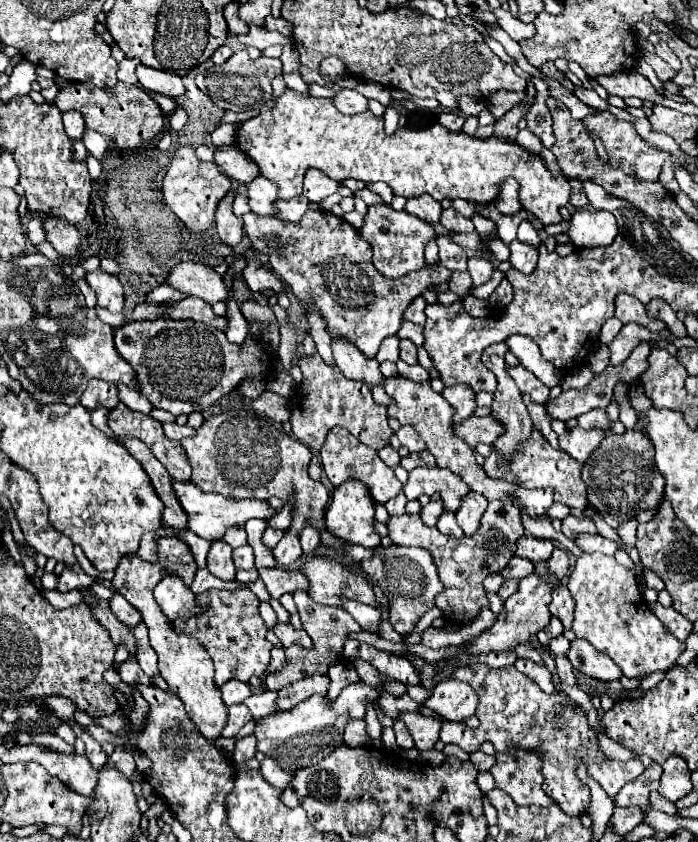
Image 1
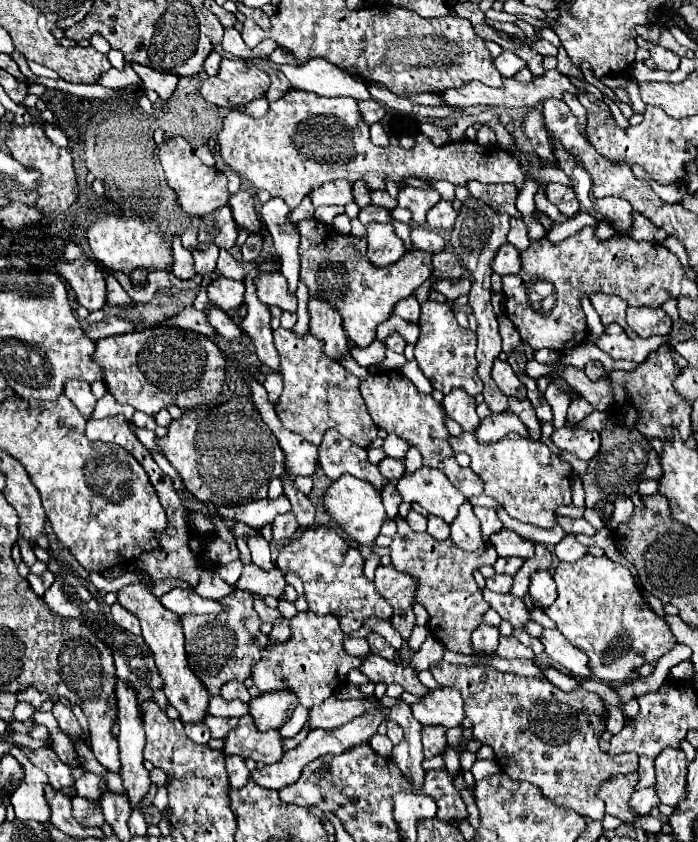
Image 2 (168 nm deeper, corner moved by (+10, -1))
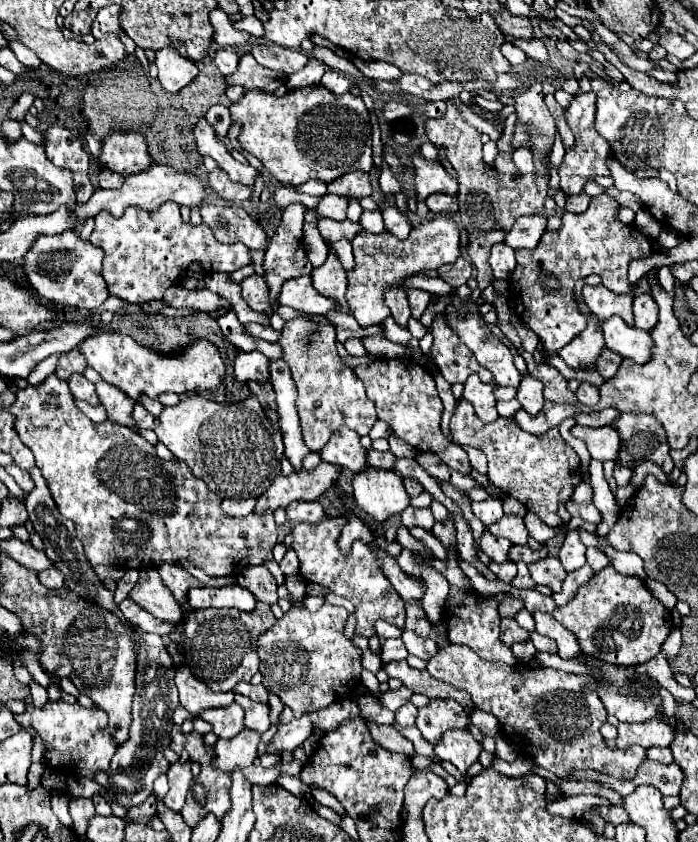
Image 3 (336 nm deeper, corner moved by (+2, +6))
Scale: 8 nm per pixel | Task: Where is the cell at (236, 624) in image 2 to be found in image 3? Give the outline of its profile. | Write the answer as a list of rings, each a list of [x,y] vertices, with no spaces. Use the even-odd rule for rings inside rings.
[[[257,603],[255,611],[245,613],[237,609],[199,609],[185,621],[183,657],[191,673],[207,687],[219,693],[233,691],[239,681],[251,681],[259,669],[257,637],[275,625],[275,615],[269,605]]]

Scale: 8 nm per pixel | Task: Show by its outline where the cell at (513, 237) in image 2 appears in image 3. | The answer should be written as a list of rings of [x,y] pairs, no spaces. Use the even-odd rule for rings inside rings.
[[[525,215],[515,221],[513,229],[509,231],[503,243],[509,245],[511,249],[521,249],[521,247],[535,249],[545,229],[547,229],[547,215]]]

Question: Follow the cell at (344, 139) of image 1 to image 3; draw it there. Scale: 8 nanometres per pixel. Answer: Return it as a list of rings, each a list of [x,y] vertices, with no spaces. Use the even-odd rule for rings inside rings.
[[[313,85],[313,87],[287,91],[283,97],[277,97],[275,93],[263,93],[251,89],[245,91],[239,101],[231,103],[229,111],[231,111],[231,121],[241,123],[237,141],[243,147],[243,151],[259,157],[263,161],[263,167],[283,185],[299,187],[311,179],[321,179],[325,183],[331,183],[343,173],[351,173],[351,171],[369,173],[373,167],[369,111],[363,99],[351,93],[335,95],[323,85]]]

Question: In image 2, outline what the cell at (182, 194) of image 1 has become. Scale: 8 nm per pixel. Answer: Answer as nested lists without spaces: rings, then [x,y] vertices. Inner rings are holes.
[[[173,136],[163,142],[159,150],[159,160],[165,170],[167,184],[177,194],[177,204],[181,206],[183,214],[187,216],[207,216],[219,206],[227,204],[227,180],[225,174],[219,172],[215,166],[205,166],[199,162],[199,158],[193,154],[193,148],[183,136]]]

